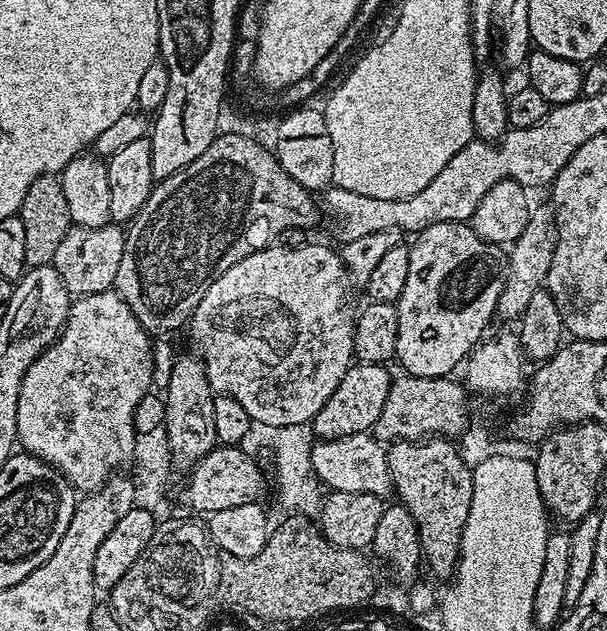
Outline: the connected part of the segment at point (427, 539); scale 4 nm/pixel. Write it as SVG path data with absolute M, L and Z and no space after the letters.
M440 436L393 441L386 449L386 457L393 495L412 514L418 527L425 567L430 567L434 576L453 577L468 510L472 510L473 467L464 462L459 449L449 439Z

